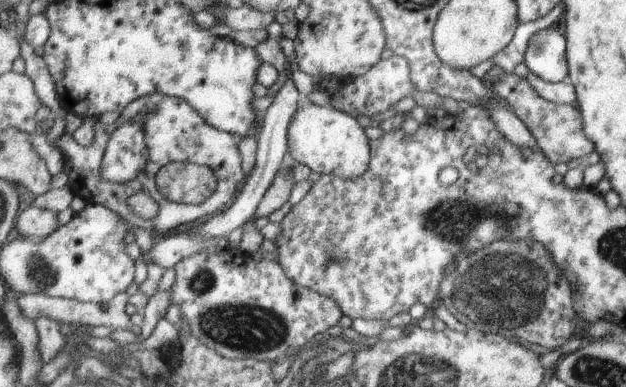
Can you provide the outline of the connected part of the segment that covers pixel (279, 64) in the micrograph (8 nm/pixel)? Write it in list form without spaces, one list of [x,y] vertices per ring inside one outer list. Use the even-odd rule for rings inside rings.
[[[276,21],[272,22],[268,28],[264,28],[268,32],[268,40],[260,42],[258,46],[254,46],[256,56],[260,58],[260,62],[269,63],[278,69],[280,78],[279,81],[271,88],[270,94],[278,94],[278,91],[287,79],[288,60],[284,51],[280,47],[281,37],[281,24]]]

